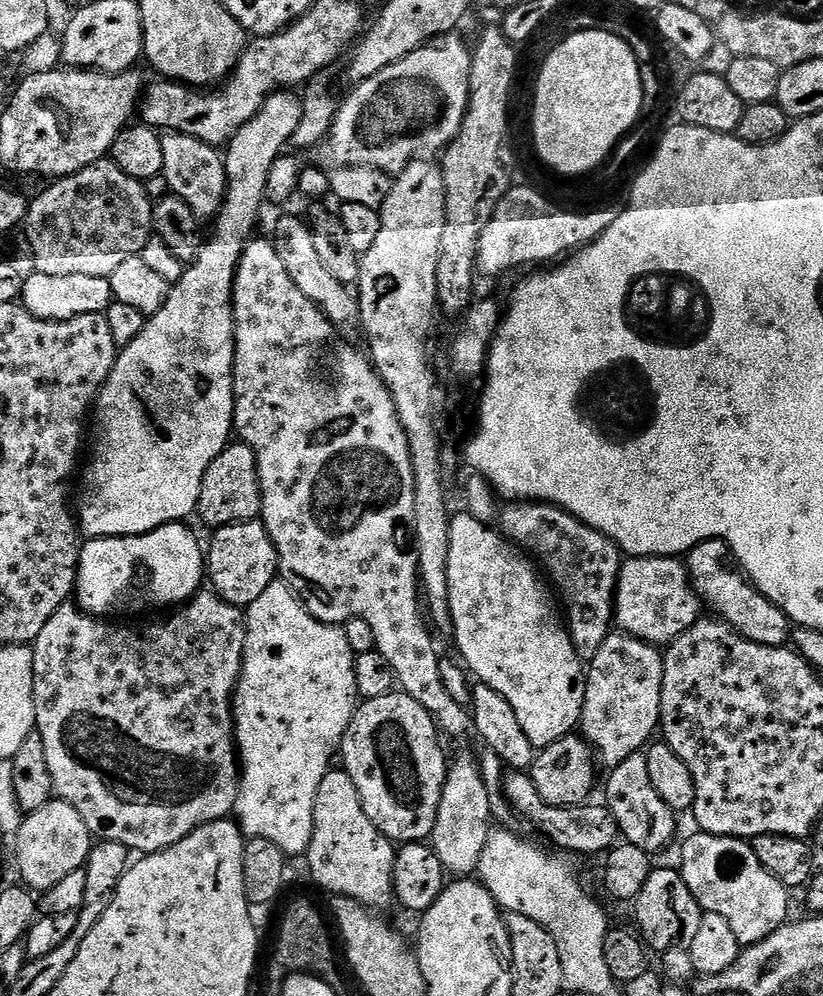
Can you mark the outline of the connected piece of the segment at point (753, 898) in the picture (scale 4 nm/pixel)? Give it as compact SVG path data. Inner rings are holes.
M697 831L695 835L685 842L684 849L680 852L680 864L678 863L679 874L686 882L686 886L690 886L690 894L694 894L704 912L713 912L726 918L730 930L734 930L734 938L738 938L741 946L761 944L789 919L789 889L785 888L782 882L778 882L778 878L774 878L774 874L770 874L770 870L766 870L762 862L758 862L758 854L754 854L747 839L715 836L702 831Z

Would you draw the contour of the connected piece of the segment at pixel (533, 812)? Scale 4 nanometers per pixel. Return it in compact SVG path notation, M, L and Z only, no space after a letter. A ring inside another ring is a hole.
M524 770L509 771L504 777L502 791L510 802L513 813L519 819L521 816L522 819L529 820L546 839L553 840L558 846L556 848L563 850L565 853L581 852L584 856L596 856L599 852L601 854L607 853L617 843L616 819L612 809L603 803L600 803L600 805L585 802L575 804L569 808L550 806L546 802L542 802L531 775ZM562 848L565 848L565 850Z

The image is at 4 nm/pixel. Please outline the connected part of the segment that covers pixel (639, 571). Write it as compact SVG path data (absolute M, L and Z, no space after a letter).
M633 556L625 559L620 566L620 577L616 583L616 610L614 624L619 631L645 640L647 644L667 646L673 644L686 630L694 627L702 619L702 601L683 559L674 556Z

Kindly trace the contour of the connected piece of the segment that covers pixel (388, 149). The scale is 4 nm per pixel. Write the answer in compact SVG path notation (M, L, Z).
M449 34L431 40L429 44L406 54L402 62L394 62L394 66L386 66L386 70L355 85L351 89L353 92L344 101L339 101L336 120L326 139L319 145L318 153L325 160L323 163L345 168L376 168L380 172L398 174L412 160L443 153L462 130L470 94L472 53L469 45L464 45L458 37Z

